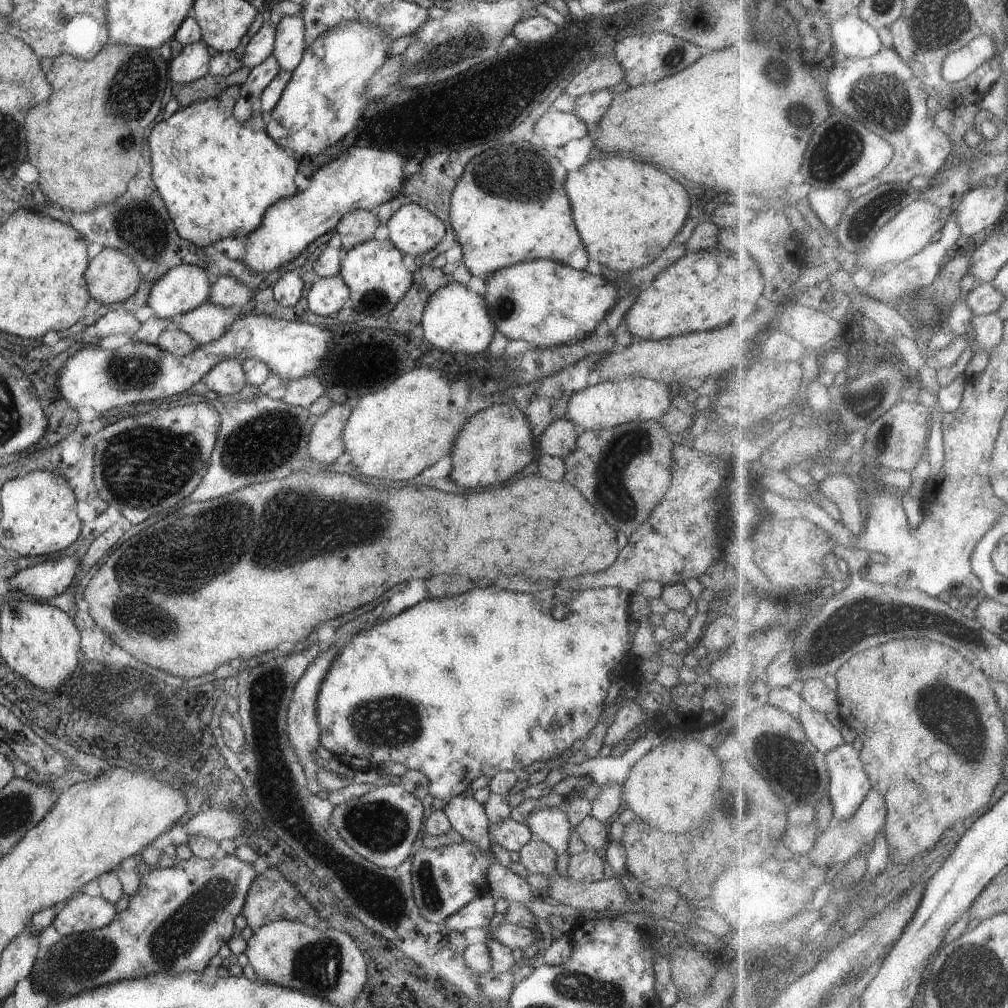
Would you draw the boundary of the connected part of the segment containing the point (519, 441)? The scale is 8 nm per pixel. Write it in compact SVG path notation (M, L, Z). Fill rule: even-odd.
M506 403L477 411L459 432L450 459L451 481L468 490L504 484L510 476L518 474L537 456L531 422L515 406Z

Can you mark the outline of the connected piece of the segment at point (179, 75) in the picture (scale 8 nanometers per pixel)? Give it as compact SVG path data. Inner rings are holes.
M202 41L183 46L182 52L169 63L172 82L184 84L208 75L211 58Z

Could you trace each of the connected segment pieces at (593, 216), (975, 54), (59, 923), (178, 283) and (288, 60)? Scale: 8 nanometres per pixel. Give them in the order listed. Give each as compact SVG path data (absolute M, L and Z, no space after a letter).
M629 157L588 160L565 178L572 216L590 260L630 273L652 262L680 232L692 206L684 186L656 165Z
M982 35L968 46L946 56L942 76L948 83L959 83L972 76L981 65L991 61L998 52L997 38Z
M82 892L60 906L60 910L54 915L52 924L62 936L68 936L68 934L78 934L79 932L88 932L102 928L109 922L112 922L115 914L115 906L109 903L105 898L91 897Z
M183 263L153 282L147 305L154 310L154 316L171 319L205 303L211 284L208 270L202 270L196 264Z
M284 14L276 25L273 55L282 71L293 71L300 64L307 47L304 19L300 14Z

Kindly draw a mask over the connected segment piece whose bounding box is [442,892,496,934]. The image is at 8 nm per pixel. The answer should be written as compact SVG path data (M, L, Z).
M488 892L478 895L471 903L463 906L458 912L447 916L442 923L448 930L463 934L468 928L486 929L491 918L496 914L494 910L495 898Z

